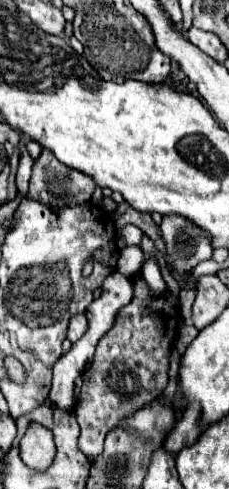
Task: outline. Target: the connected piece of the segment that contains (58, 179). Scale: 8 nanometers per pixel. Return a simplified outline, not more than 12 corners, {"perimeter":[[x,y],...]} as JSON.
{"perimeter":[[44,149],[26,197],[50,207],[90,201],[92,178]]}

